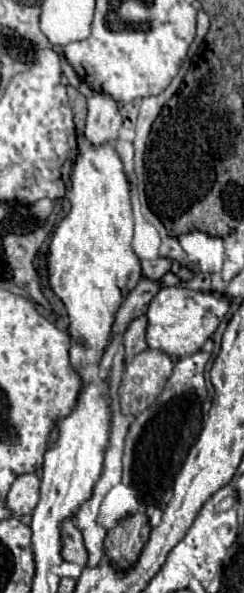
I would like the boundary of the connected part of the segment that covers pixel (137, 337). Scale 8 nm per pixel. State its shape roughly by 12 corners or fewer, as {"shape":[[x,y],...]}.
{"shape":[[146,315],[136,317],[126,333],[126,361],[148,349]]}

